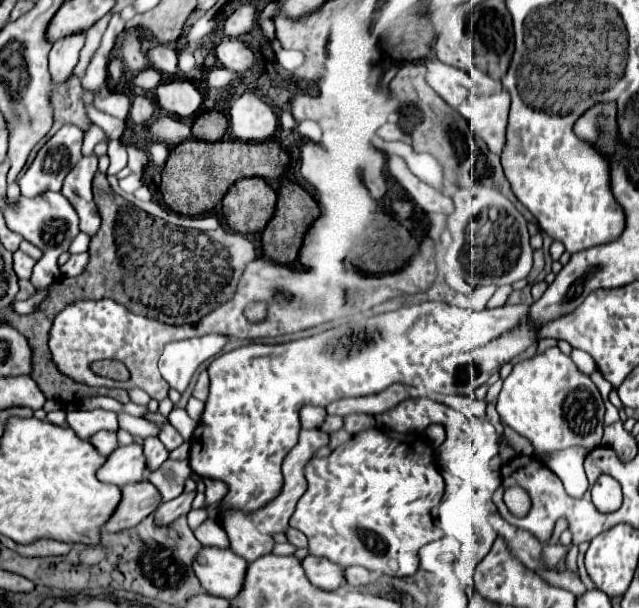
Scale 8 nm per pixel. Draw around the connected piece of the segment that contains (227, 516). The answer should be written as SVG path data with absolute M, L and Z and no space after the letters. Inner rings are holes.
M303 429L299 433L299 441L297 445L287 453L285 461L283 461L283 477L285 477L285 483L283 483L283 489L281 489L281 495L277 495L273 501L269 501L267 505L263 505L261 509L257 511L251 511L251 513L243 513L239 509L227 509L221 513L221 525L223 529L227 531L229 535L229 541L231 541L231 551L235 551L237 555L245 557L247 561L255 561L263 555L267 555L275 541L273 541L273 533L285 533L287 527L289 527L289 519L295 511L295 505L297 501L301 499L301 495L307 491L307 483L303 483L303 469L307 465L307 461L313 457L313 453L327 445L329 443L329 435L319 431L319 429Z

